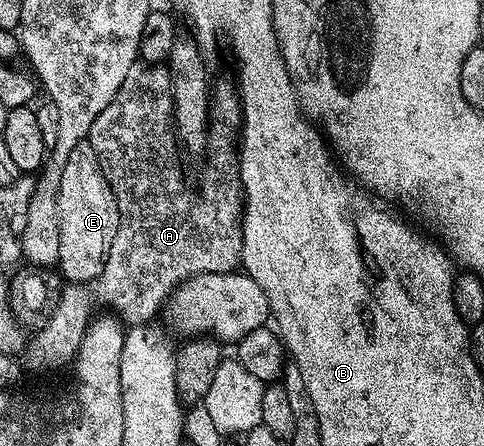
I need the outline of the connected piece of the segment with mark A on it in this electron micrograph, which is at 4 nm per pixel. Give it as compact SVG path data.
M136 66L128 74L128 78L124 78L124 82L120 86L120 90L116 94L116 98L112 98L112 102L108 102L108 106L104 106L102 113L96 118L96 122L92 122L92 130L88 137L88 143L92 146L92 150L96 154L96 158L102 167L104 178L108 182L108 186L112 190L112 194L116 198L116 206L118 207L118 229L116 230L116 238L112 242L112 250L108 250L108 258L106 265L96 281L98 287L98 296L104 303L110 304L109 311L117 316L119 321L126 326L142 326L150 320L154 315L163 311L164 305L169 301L171 294L179 284L183 284L188 278L199 276L200 274L208 274L209 272L233 272L242 263L242 229L240 227L240 213L244 207L243 197L240 195L240 188L233 179L225 180L224 177L218 176L215 180L206 180L202 184L202 196L198 196L194 201L190 201L188 197L182 193L182 176L178 173L178 168L174 165L174 150L176 151L175 134L173 130L173 98L170 90L170 76L167 69L162 66Z

